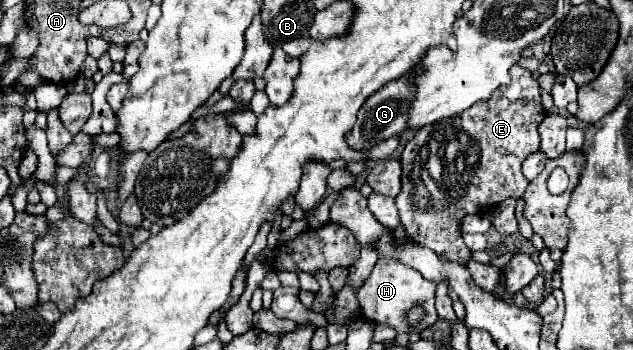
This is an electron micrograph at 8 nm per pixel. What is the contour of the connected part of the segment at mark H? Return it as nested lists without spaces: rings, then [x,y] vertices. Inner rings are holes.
[[[380,257],[374,271],[366,279],[366,283],[356,289],[356,297],[360,301],[360,315],[364,319],[370,319],[374,323],[392,325],[398,333],[402,333],[402,331],[420,333],[422,329],[426,329],[428,325],[438,321],[438,315],[436,315],[436,309],[434,309],[436,283],[426,281],[418,271],[414,271],[412,267],[406,267],[406,265],[402,265],[402,263],[394,261],[394,259]],[[416,305],[424,307],[424,317],[422,317],[422,321],[418,325],[410,325],[406,315]]]

